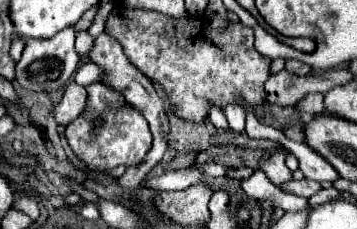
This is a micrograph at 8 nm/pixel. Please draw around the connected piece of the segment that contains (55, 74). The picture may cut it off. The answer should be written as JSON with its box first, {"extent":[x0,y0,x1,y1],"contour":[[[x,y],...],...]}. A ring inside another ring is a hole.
{"extent":[16,28,80,92],"contour":[[[66,28],[58,32],[54,38],[38,40],[38,38],[26,38],[26,48],[22,52],[20,62],[16,64],[16,82],[32,92],[52,92],[58,88],[64,88],[72,74],[76,72],[80,56],[74,50],[74,28]]]}

